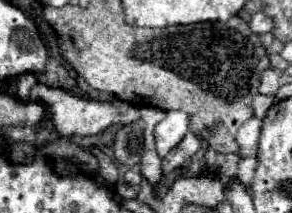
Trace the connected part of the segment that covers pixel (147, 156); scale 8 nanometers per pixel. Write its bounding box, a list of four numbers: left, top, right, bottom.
[140,150,162,184]

